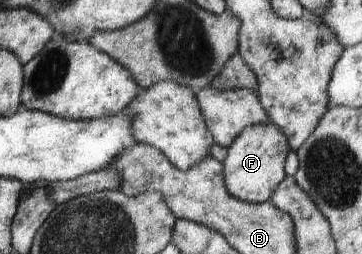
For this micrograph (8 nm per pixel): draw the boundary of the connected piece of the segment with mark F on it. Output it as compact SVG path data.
M273 122L246 127L233 145L227 148L227 157L222 163L226 187L231 195L255 204L271 201L274 191L287 176L284 163L290 150L289 141L286 133Z

